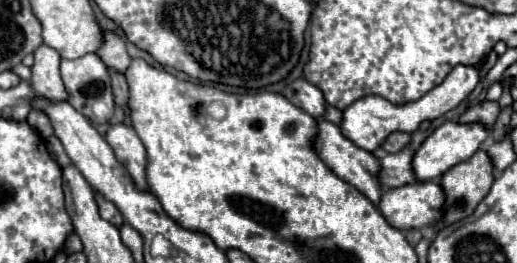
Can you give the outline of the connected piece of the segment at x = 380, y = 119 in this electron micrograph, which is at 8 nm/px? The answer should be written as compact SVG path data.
M486 57L482 59L480 65L456 65L448 77L444 79L442 85L434 87L430 93L426 93L422 99L406 103L406 105L392 105L390 101L382 99L382 97L362 97L360 101L354 101L348 109L342 111L342 123L340 129L344 133L344 137L348 137L354 145L366 149L366 151L374 151L376 147L380 147L380 143L394 131L404 131L404 133L414 133L418 129L418 125L426 119L438 119L440 115L448 113L450 109L458 107L470 93L472 89L478 85L480 81L480 69L486 63Z

